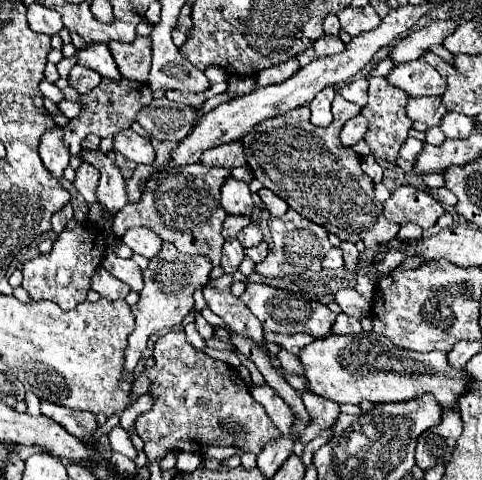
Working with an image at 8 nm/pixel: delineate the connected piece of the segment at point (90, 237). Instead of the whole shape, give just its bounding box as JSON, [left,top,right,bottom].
[22,220,104,310]

